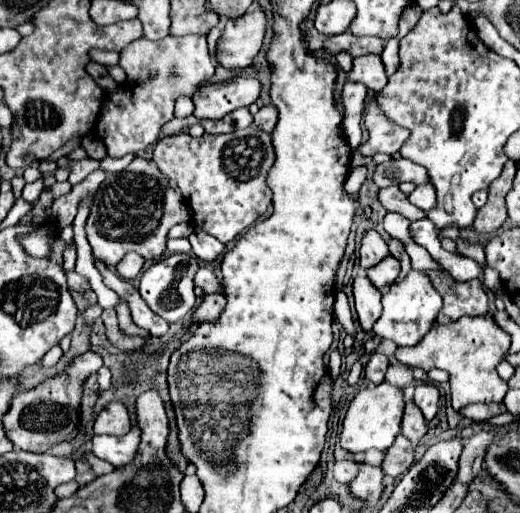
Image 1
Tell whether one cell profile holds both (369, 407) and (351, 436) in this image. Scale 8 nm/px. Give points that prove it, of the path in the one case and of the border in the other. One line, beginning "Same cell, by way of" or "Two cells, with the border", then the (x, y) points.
Same cell, by way of (364, 416)

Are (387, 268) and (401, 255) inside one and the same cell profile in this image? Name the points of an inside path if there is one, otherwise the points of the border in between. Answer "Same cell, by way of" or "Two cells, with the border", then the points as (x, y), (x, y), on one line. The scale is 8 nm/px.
Two cells, with the border (389, 254), (392, 257), (398, 259), (398, 261), (400, 261), (401, 263), (400, 274), (398, 275), (398, 278), (394, 281), (394, 283)

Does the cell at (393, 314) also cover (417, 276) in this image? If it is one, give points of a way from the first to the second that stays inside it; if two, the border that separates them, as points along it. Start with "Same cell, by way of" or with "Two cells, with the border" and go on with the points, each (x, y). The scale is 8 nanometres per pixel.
Same cell, by way of (403, 295)

